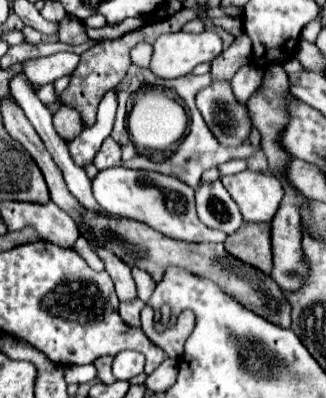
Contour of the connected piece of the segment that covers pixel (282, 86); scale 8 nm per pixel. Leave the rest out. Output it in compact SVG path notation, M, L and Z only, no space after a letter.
M272 66L272 72L266 70L264 78L262 78L262 86L252 94L252 98L248 100L248 110L250 110L250 118L252 124L260 130L262 134L262 150L268 156L268 164L270 164L270 172L278 178L280 172L284 170L286 162L290 160L288 154L278 146L278 134L280 130L286 126L288 122L288 114L286 114L286 92L288 92L288 74L284 72L284 68Z

